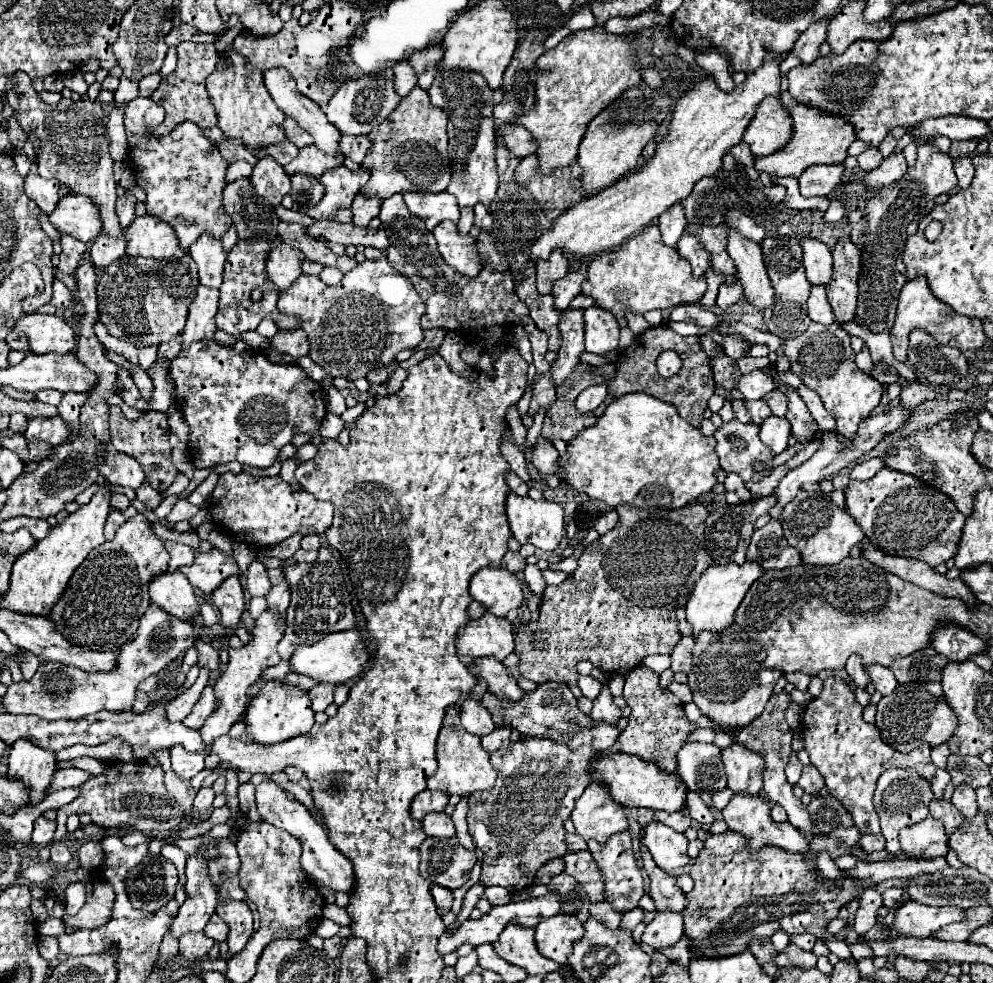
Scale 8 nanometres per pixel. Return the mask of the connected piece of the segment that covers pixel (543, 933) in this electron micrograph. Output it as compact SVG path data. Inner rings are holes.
M556 914L536 926L536 946L542 956L566 964L572 944L584 936L584 926L574 914Z

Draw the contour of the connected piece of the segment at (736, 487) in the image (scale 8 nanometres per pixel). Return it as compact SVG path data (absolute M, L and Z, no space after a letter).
M728 474L728 476L726 476L726 480L724 480L724 486L726 486L726 490L736 492L736 494L740 496L740 500L742 500L742 502L752 500L752 492L744 486L744 482L742 482L742 478L740 478L740 476L736 476L736 474Z

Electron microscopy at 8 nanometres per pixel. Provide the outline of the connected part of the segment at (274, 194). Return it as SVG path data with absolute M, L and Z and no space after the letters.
M260 158L250 174L252 188L270 206L278 206L290 192L290 176L274 158Z

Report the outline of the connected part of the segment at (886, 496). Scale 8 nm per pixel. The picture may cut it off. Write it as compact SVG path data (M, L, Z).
M884 466L870 480L852 480L844 494L848 514L864 528L868 542L884 554L916 558L930 566L944 564L956 554L966 518L956 510L952 498L938 492L934 486L920 482L916 476L900 474L898 470L888 470L888 466Z

